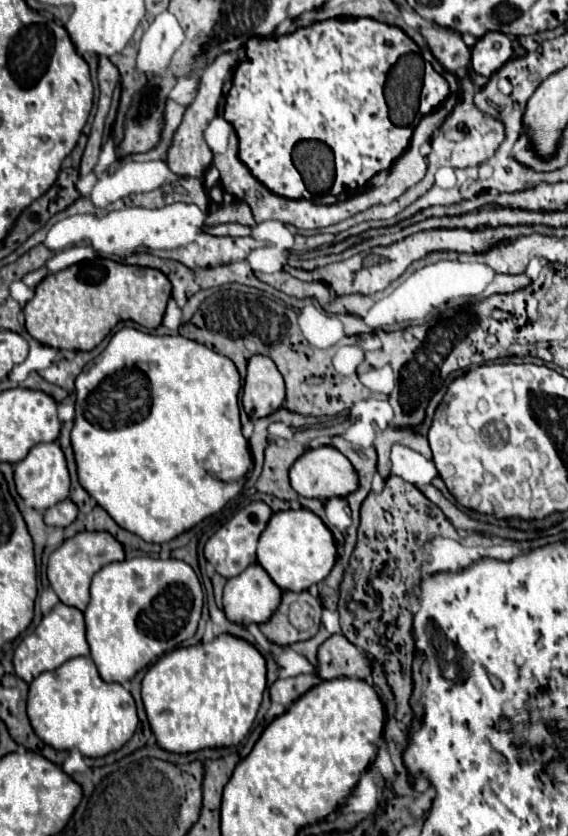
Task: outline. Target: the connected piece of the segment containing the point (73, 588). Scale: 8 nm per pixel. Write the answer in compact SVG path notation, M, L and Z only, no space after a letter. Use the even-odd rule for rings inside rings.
M79 531L75 537L63 541L61 547L57 547L47 563L47 579L55 595L61 603L77 607L79 611L85 611L89 603L89 583L91 577L105 565L123 561L125 551L123 545L107 531Z

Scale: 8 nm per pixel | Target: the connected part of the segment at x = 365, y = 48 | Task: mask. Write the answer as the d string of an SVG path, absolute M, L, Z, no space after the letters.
M327 19L309 27L297 29L291 35L279 37L251 37L245 45L245 61L241 61L233 73L233 85L225 97L225 119L235 127L239 137L241 161L249 171L275 195L287 199L311 199L301 173L291 161L293 147L299 141L317 139L331 147L335 155L335 183L333 195L343 189L355 189L365 185L373 175L389 169L391 163L407 149L413 127L395 127L389 123L389 111L383 97L383 85L387 71L401 55L419 53L419 47L399 27L379 23L375 19Z

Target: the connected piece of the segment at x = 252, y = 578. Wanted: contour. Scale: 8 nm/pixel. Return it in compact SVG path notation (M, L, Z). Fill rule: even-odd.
M259 563L231 577L223 593L225 615L235 623L263 623L281 601L281 589L271 581Z

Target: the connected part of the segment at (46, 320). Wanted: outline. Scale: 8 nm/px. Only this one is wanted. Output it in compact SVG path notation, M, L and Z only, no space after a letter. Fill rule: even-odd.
M91 259L81 261L77 265L71 265L59 273L53 273L45 277L37 289L35 297L23 307L25 315L25 329L31 337L35 337L39 343L55 347L55 349L73 349L73 351L91 351L97 347L103 337L119 323L119 321L135 321L147 329L155 329L161 325L165 305L171 297L171 283L169 279L159 271L151 267L139 267L139 265L123 265L111 259Z

